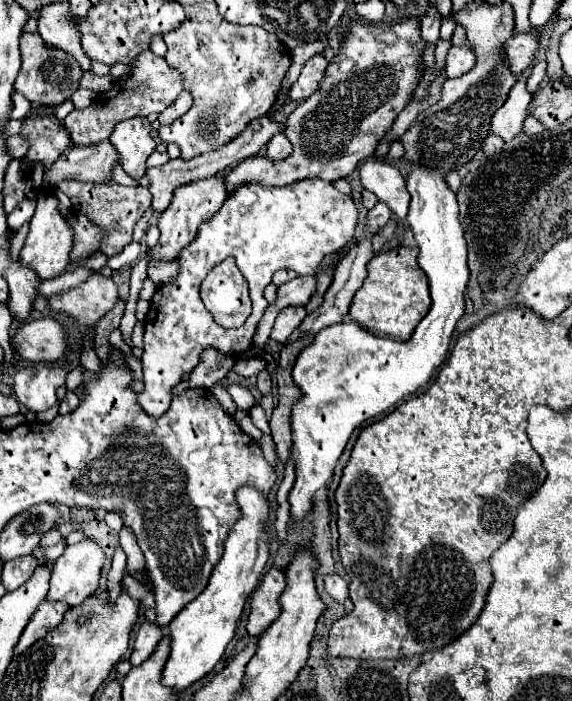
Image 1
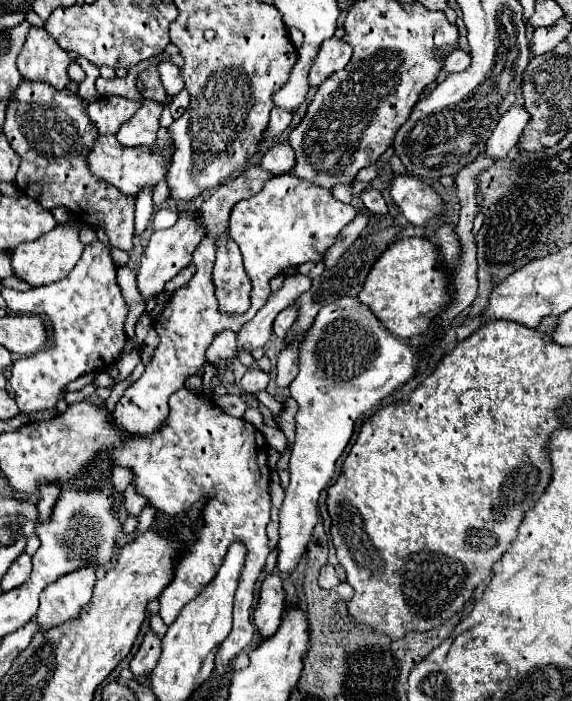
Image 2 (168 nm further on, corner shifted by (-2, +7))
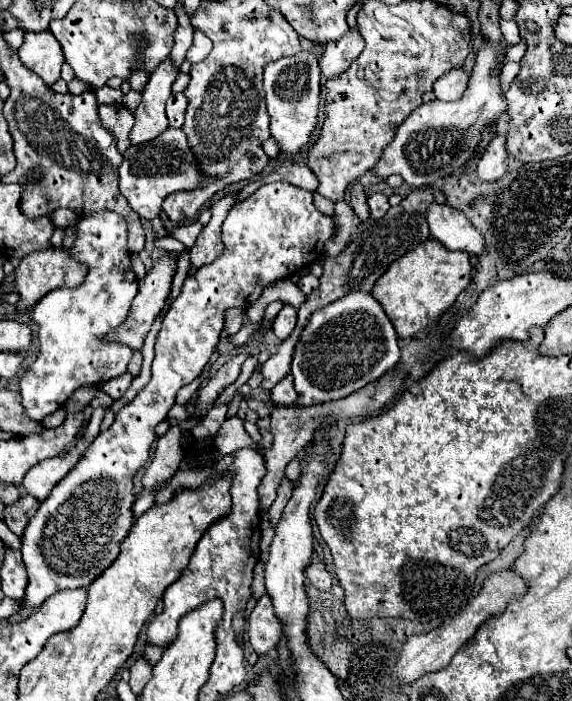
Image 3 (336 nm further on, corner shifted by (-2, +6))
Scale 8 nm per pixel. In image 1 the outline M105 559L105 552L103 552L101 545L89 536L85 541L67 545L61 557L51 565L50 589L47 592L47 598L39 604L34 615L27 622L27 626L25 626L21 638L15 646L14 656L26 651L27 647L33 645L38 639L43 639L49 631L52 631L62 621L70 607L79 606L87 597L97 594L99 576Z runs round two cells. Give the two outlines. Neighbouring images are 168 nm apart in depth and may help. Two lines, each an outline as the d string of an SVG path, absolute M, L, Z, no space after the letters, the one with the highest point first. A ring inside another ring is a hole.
M87 537L74 545L67 545L64 553L52 563L50 589L47 598L50 602L64 602L70 607L81 605L87 597L97 594L99 576L105 563L105 552L95 539Z
M43 600L27 622L27 626L25 626L21 638L19 638L15 646L14 656L26 651L27 647L33 645L38 639L43 639L49 631L52 631L62 621L69 608L70 606L64 602Z

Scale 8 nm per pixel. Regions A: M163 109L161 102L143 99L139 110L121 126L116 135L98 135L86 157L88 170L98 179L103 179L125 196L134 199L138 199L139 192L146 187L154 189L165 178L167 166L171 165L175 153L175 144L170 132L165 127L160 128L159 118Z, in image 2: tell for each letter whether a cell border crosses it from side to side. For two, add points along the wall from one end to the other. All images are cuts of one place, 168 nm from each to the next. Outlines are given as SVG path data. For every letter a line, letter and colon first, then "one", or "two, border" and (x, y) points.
A: two, border (160, 128), (154, 141), (149, 146), (125, 146), (115, 137), (116, 135)

